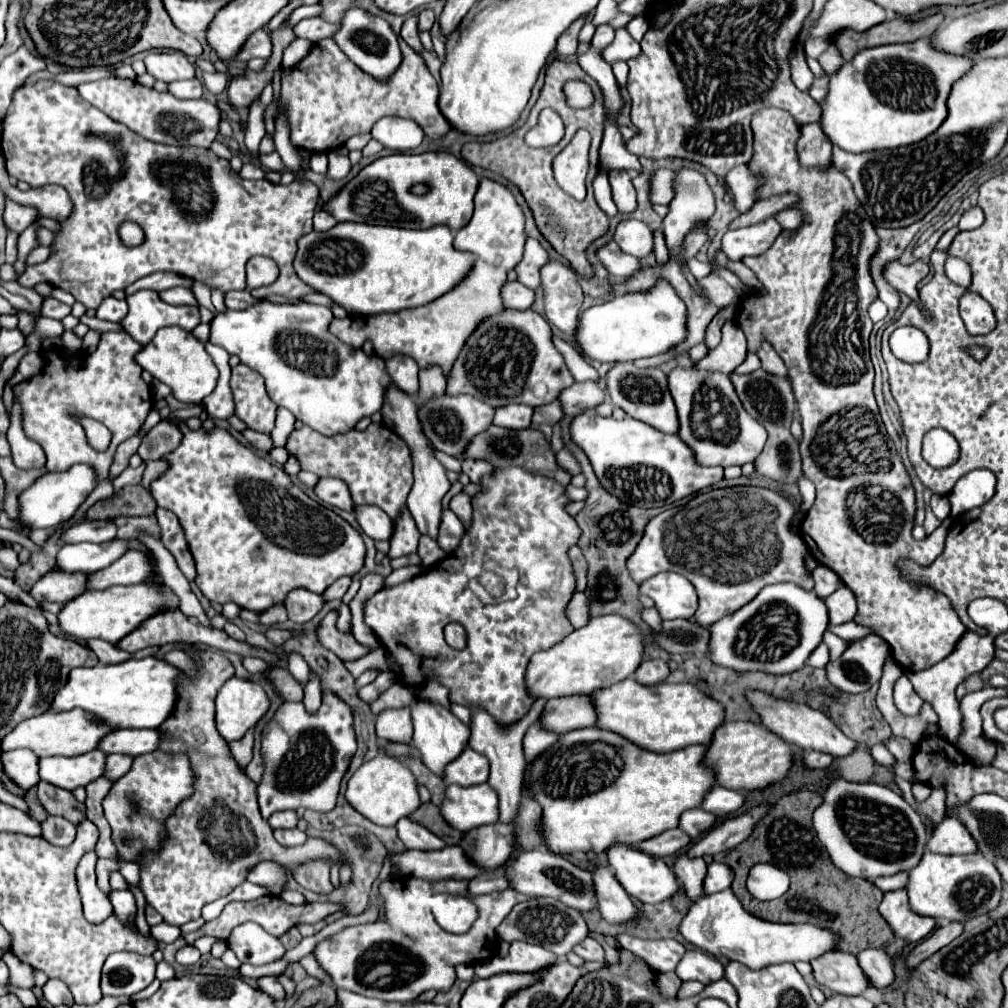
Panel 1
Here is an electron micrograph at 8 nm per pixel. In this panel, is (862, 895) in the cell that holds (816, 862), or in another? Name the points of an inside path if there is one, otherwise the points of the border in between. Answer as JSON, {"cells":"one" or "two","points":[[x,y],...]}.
{"cells":"one","points":[[839,883]]}

